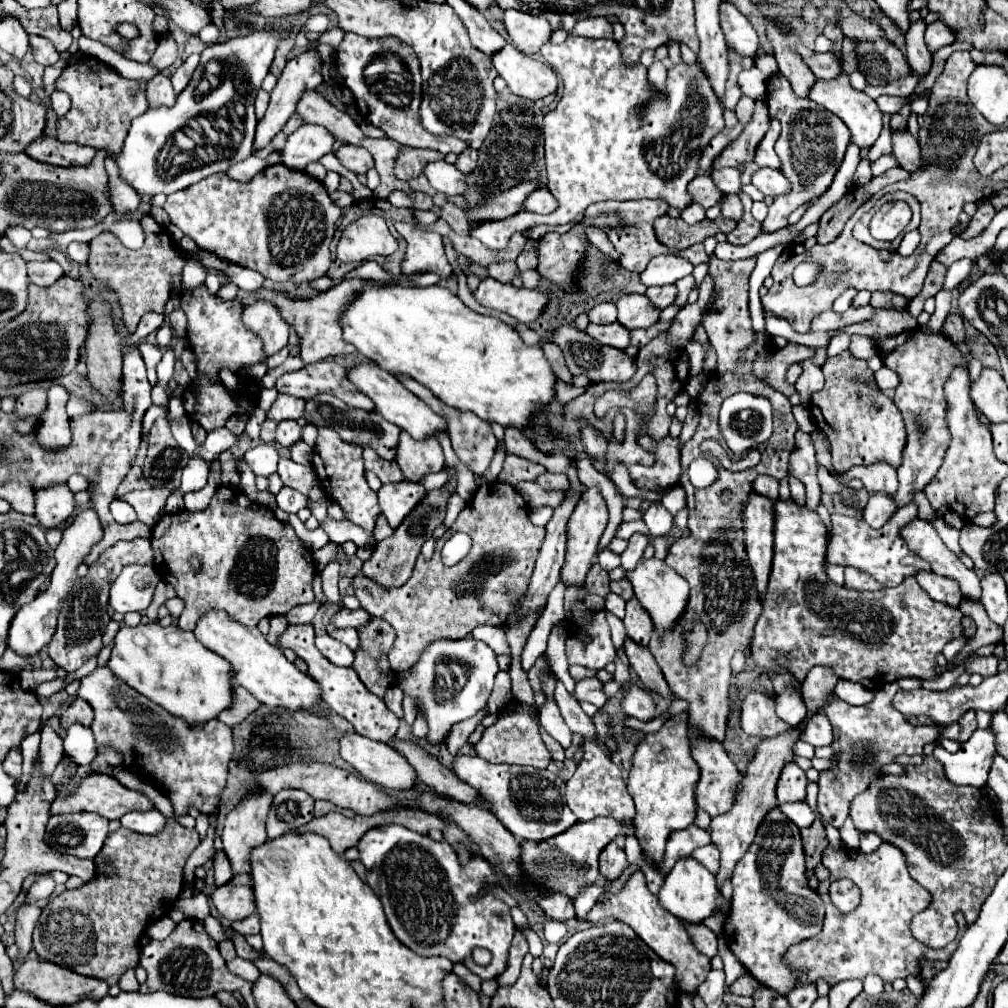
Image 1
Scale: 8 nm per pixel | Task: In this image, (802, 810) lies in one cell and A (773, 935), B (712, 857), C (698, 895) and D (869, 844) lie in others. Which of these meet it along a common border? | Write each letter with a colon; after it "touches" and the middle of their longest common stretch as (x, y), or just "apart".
A: touches (788, 817)
B: apart
C: apart
D: apart

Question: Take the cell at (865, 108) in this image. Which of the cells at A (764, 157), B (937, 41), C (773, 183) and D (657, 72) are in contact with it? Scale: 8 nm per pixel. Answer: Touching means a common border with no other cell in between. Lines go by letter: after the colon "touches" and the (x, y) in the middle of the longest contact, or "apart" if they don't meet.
A: apart
B: apart
C: apart
D: apart

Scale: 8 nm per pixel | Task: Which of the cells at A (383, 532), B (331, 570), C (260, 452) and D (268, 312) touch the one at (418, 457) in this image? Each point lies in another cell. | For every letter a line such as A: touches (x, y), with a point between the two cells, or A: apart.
A: apart
B: apart
C: apart
D: apart

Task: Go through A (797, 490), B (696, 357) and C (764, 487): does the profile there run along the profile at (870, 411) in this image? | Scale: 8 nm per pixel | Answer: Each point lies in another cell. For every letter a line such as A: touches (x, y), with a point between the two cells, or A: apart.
A: apart
B: apart
C: apart

